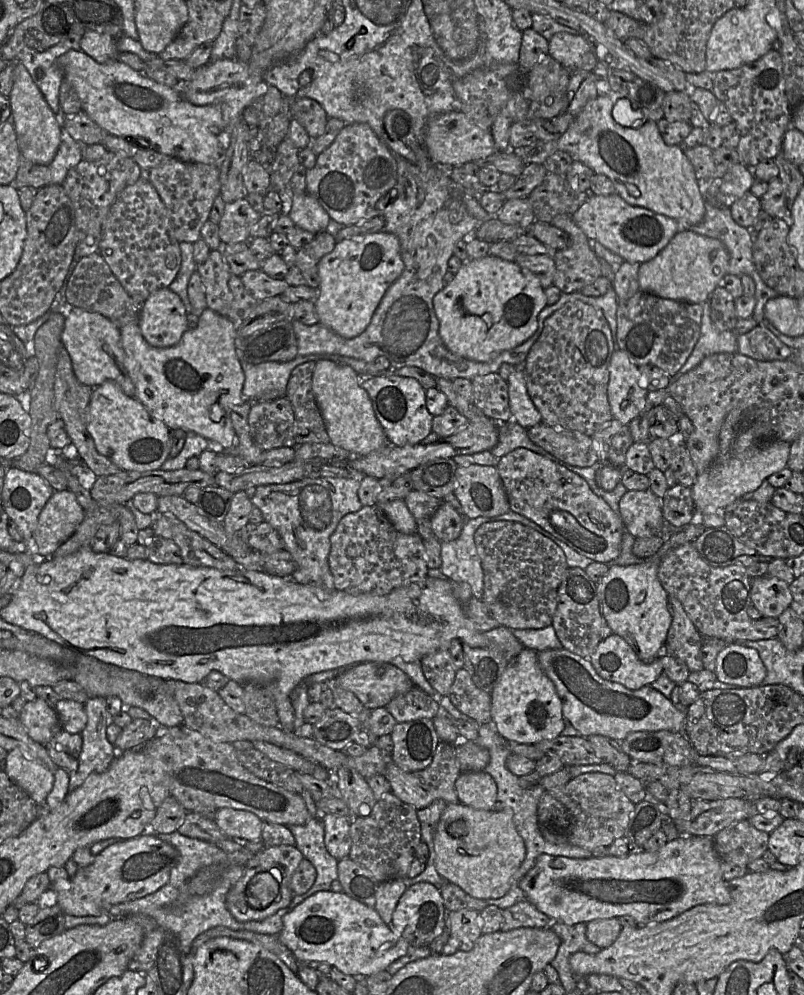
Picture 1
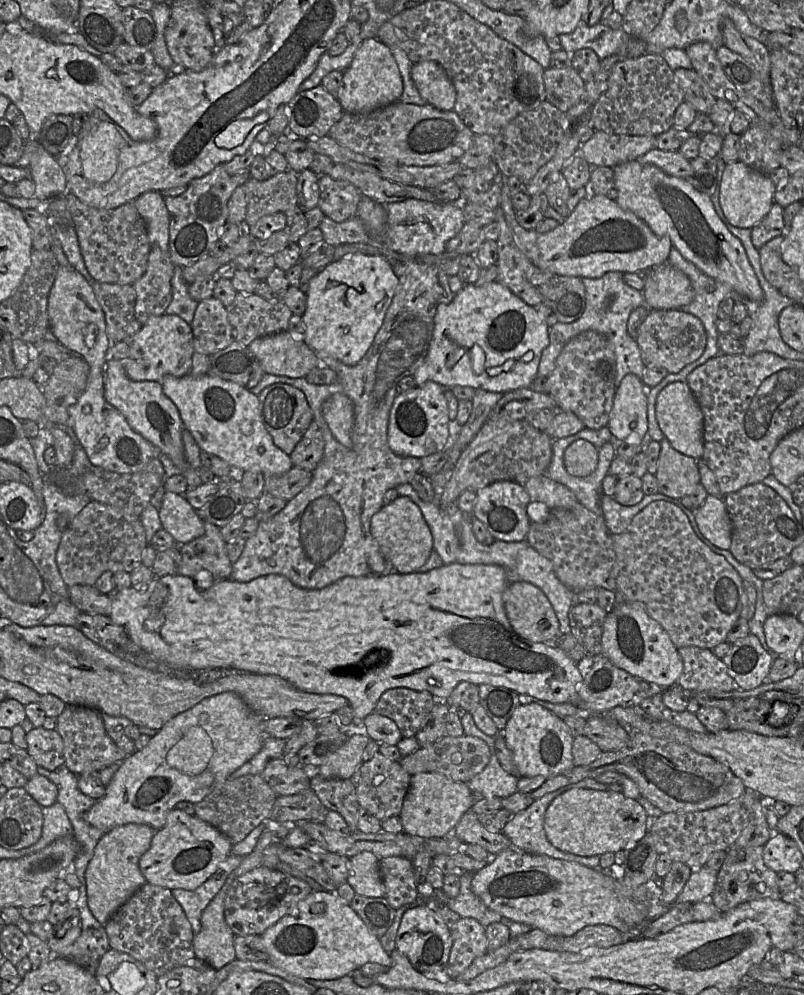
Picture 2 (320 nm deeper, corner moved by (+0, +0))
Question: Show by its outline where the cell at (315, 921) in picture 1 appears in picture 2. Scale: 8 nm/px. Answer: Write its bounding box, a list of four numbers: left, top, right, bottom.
[261,890,392,979]

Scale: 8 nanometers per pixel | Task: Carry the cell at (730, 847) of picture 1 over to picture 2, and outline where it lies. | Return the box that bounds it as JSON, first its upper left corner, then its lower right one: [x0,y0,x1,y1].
[710,846,780,913]

